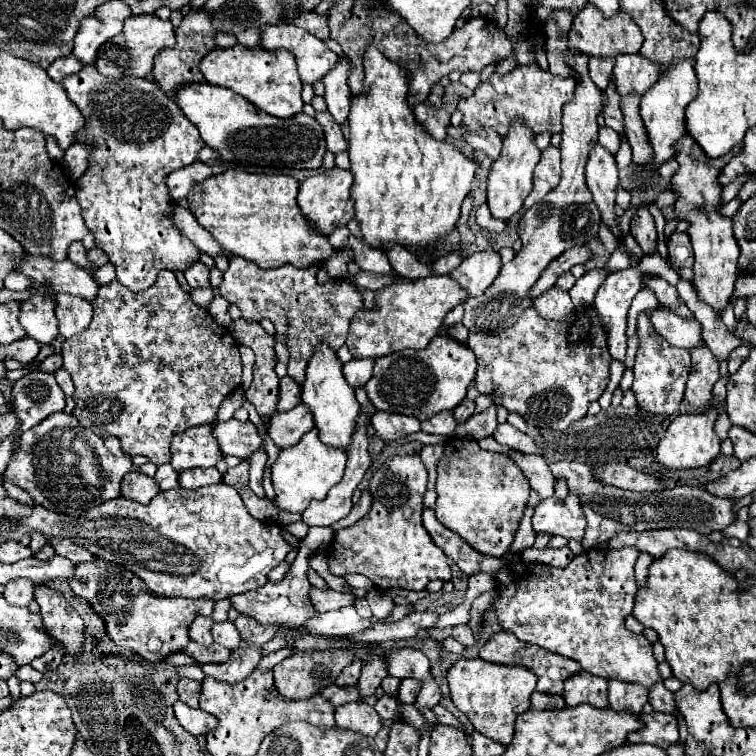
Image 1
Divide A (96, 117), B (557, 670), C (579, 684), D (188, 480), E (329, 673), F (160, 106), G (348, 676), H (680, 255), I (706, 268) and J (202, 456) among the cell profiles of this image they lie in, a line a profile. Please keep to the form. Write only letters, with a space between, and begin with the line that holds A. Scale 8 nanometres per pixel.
A F
B
C
D
E
G
H
I
J

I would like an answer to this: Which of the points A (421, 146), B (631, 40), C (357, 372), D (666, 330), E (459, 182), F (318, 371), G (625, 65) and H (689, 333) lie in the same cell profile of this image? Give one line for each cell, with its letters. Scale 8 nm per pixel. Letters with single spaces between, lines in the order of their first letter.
A E
B
C
D H
F
G

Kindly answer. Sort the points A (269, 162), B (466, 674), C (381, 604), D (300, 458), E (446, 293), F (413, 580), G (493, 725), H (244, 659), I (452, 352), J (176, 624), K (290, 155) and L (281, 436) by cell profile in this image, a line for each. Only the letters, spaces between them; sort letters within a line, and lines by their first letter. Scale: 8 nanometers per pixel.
A K
B G
C
D
E
F
H
I
J
L

